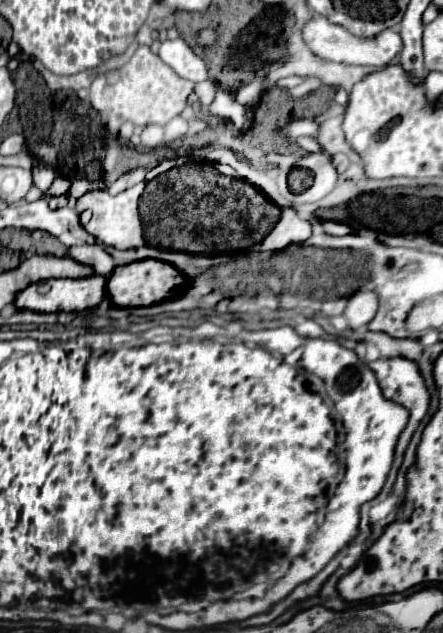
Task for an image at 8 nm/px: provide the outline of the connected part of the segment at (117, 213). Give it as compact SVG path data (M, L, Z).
M144 183L142 185L136 185L132 189L126 189L118 195L110 195L108 191L102 191L102 189L96 189L96 191L88 191L86 195L82 195L78 201L76 201L76 209L80 211L80 215L84 211L90 211L92 219L88 221L82 221L84 229L94 235L100 243L104 245L112 245L116 249L136 249L136 247L142 247L144 245L144 235L142 235L142 221L140 221L140 215L138 215L138 197L144 189Z

